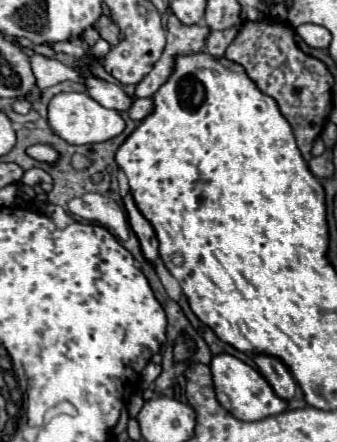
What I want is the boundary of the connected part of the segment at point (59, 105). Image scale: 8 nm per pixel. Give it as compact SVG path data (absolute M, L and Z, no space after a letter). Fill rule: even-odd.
M59 93L49 103L49 127L71 145L103 143L123 133L125 121L119 111L99 105L89 93Z

